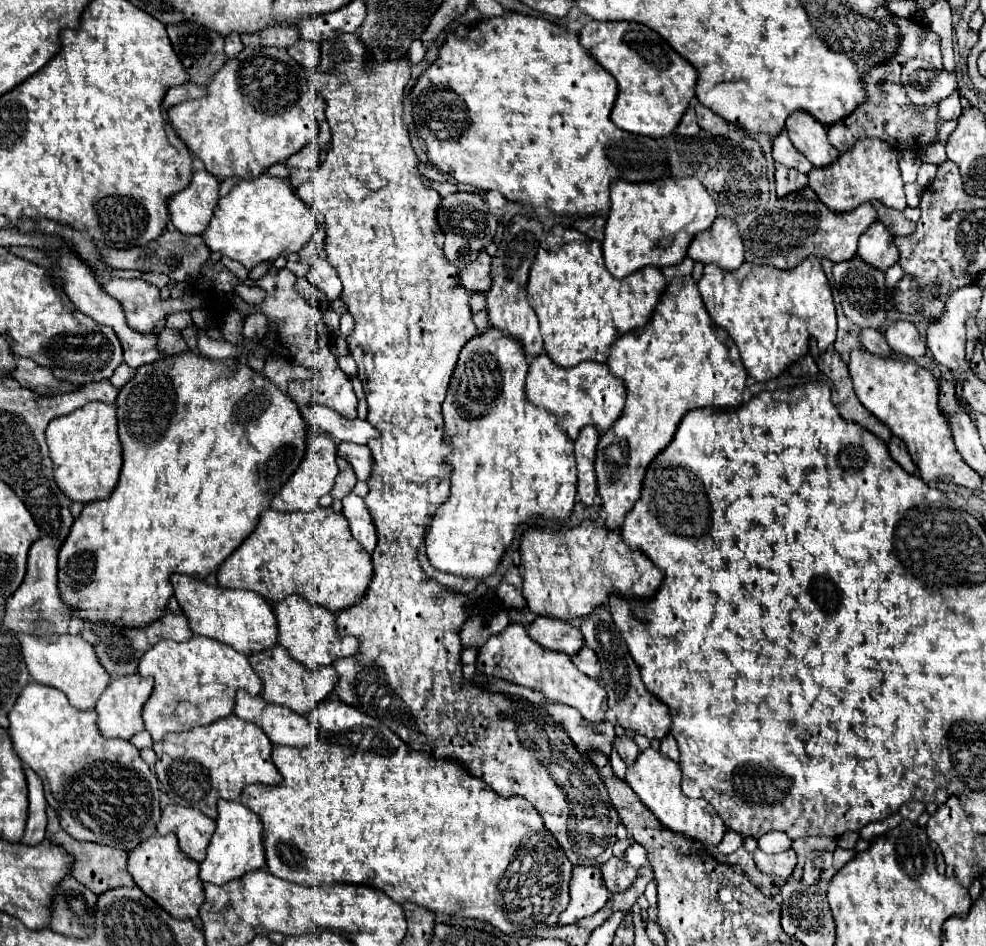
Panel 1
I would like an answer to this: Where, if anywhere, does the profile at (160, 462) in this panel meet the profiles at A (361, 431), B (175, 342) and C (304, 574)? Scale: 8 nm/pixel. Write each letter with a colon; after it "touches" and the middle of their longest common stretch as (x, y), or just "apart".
A: touches (304, 417)
B: touches (177, 354)
C: touches (244, 540)

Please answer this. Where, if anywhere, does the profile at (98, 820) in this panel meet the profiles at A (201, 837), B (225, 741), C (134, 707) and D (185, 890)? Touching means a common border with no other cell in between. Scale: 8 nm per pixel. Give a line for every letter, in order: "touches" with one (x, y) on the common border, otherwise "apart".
A: touches (158, 820)
B: touches (157, 778)
C: touches (102, 733)
D: touches (142, 841)

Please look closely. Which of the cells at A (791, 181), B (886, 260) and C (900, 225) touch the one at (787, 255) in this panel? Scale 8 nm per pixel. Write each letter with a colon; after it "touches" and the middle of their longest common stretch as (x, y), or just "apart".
A: touches (792, 192)
B: touches (862, 234)
C: touches (875, 211)

